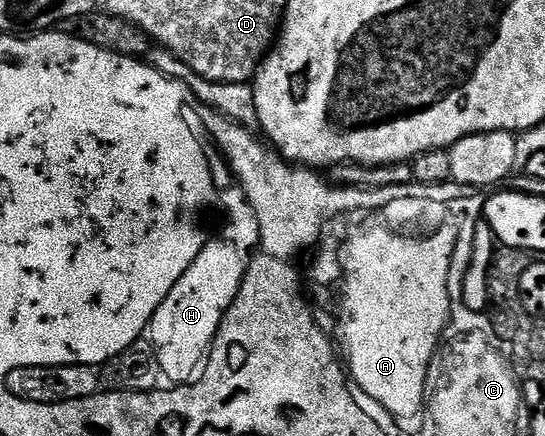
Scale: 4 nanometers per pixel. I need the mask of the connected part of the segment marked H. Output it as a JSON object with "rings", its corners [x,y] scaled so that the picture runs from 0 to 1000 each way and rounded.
{"rings":[[[378,557],[360,599],[332,631],[330,644],[316,658],[283,720],[275,757],[288,800],[286,819],[295,853],[299,846],[303,860],[319,872],[316,876],[338,878],[350,872],[376,830],[393,784],[391,759],[400,727],[437,658],[451,603],[448,594],[448,580],[439,567],[422,557]]]}

